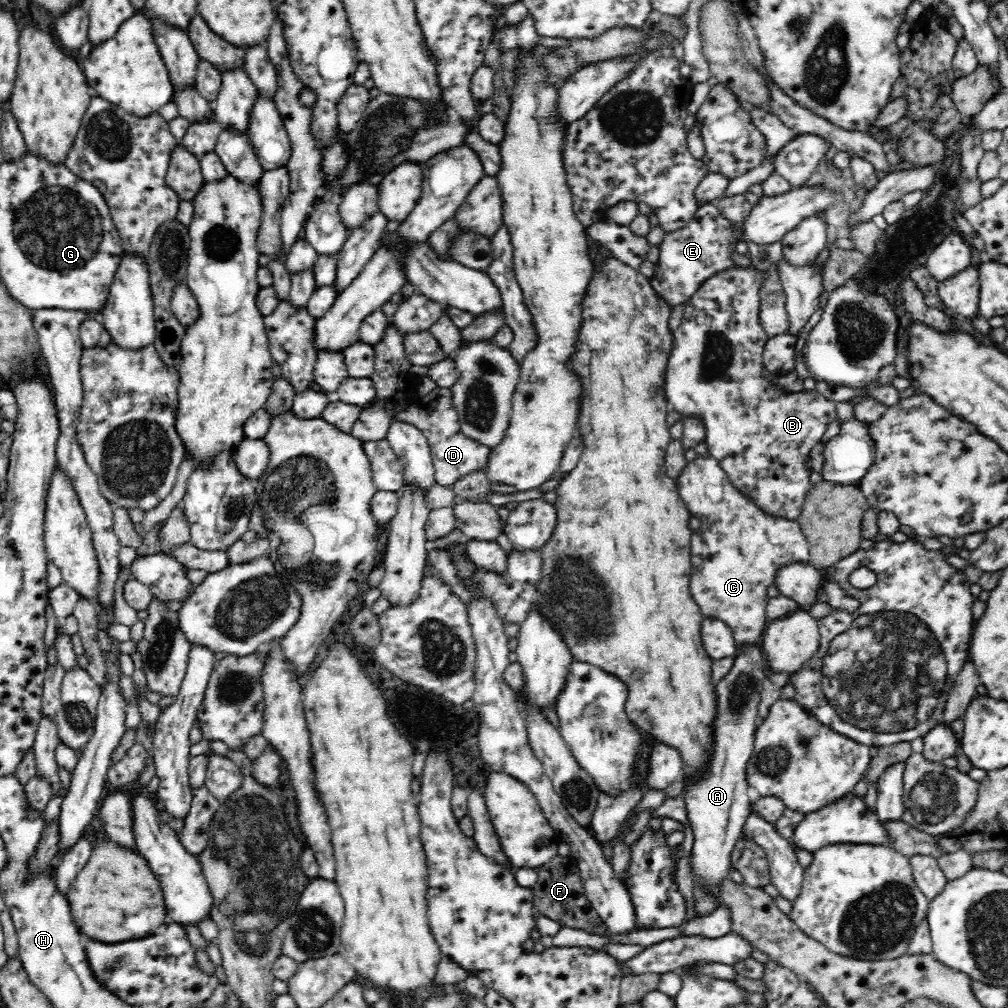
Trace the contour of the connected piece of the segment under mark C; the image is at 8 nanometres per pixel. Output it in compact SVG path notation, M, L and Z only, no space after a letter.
M708 455L698 456L683 468L683 473L677 478L677 490L684 506L690 511L690 516L700 519L700 526L693 531L690 542L690 596L700 607L703 619L720 620L730 628L737 653L744 646L754 646L760 643L768 624L766 605L768 588L775 585L775 580L782 568L792 563L808 563L809 544L797 520L781 519L768 515L750 501L728 479L720 462Z

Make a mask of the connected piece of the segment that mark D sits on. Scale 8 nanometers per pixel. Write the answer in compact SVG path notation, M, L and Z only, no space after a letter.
M436 386L426 396L414 399L406 409L396 412L391 418L391 422L410 424L422 431L432 453L435 483L450 489L463 476L476 471L484 471L487 474L487 464L491 455L491 450L487 446L468 439L460 431L461 425L457 410L453 406L452 395L451 389Z

